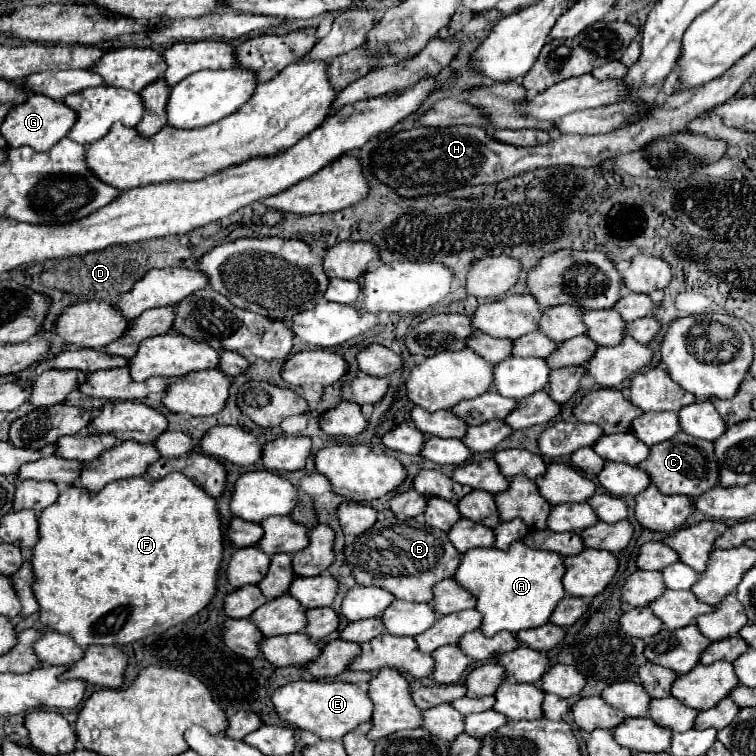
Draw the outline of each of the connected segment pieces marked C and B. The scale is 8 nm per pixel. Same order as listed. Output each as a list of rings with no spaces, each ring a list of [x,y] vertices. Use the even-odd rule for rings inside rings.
[[[676,434],[672,440],[660,442],[650,448],[650,456],[638,464],[638,468],[648,470],[652,484],[658,486],[662,494],[686,494],[690,498],[698,498],[706,490],[718,486],[718,464],[714,454],[714,444],[708,440],[692,438],[690,434]],[[712,462],[714,462],[714,474],[712,474]]]
[[[378,506],[380,510],[380,518],[378,522],[366,530],[364,534],[356,536],[354,540],[350,540],[346,544],[346,564],[352,566],[352,574],[356,578],[358,584],[362,586],[378,586],[384,588],[388,592],[392,592],[396,598],[400,600],[408,600],[408,602],[426,602],[430,604],[434,600],[434,584],[444,580],[444,578],[452,578],[456,572],[456,566],[460,564],[460,552],[452,546],[452,542],[448,540],[448,534],[436,528],[430,528],[428,524],[420,522],[418,518],[408,518],[408,520],[398,520],[386,506]]]

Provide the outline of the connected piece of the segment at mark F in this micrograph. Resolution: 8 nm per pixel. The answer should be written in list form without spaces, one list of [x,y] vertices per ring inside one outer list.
[[[172,472],[160,480],[152,480],[148,476],[116,480],[116,482],[106,484],[98,492],[88,492],[86,488],[70,486],[68,490],[60,494],[60,498],[52,506],[42,510],[38,522],[40,522],[40,542],[32,548],[32,568],[36,574],[34,594],[40,604],[40,622],[50,630],[72,636],[80,646],[90,646],[90,644],[122,646],[122,644],[130,644],[140,638],[146,638],[150,634],[160,634],[168,630],[170,626],[186,622],[188,618],[198,614],[202,608],[210,604],[212,596],[216,594],[222,556],[224,556],[224,534],[222,534],[222,522],[218,516],[216,500],[180,472]]]

